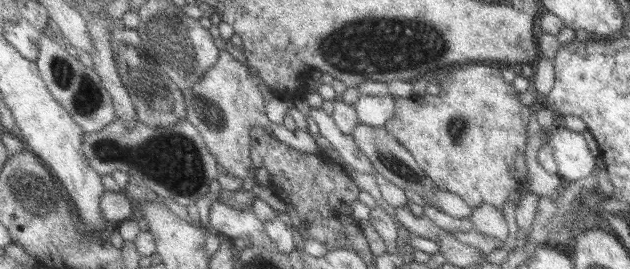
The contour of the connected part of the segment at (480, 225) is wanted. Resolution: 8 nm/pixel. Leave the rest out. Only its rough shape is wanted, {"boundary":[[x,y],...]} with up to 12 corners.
{"boundary":[[478,205],[468,217],[472,231],[496,238],[508,236],[502,213]]}

